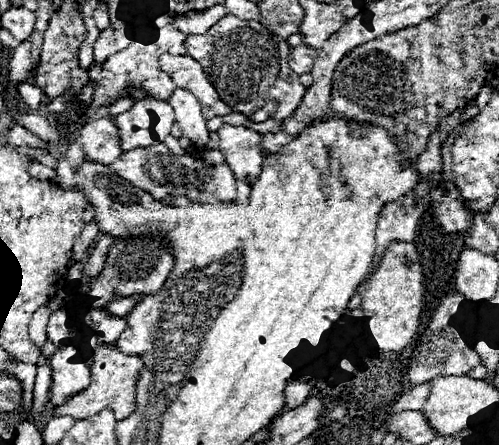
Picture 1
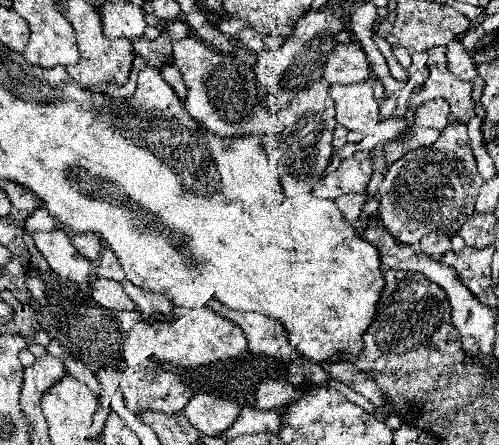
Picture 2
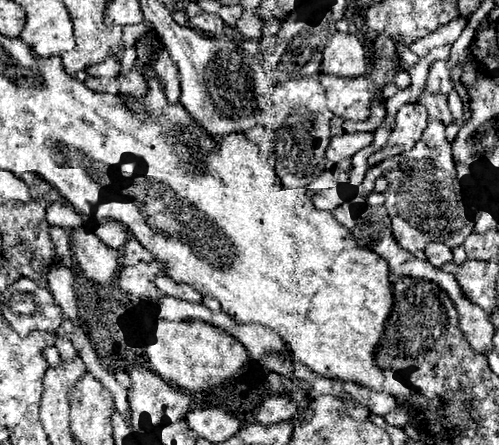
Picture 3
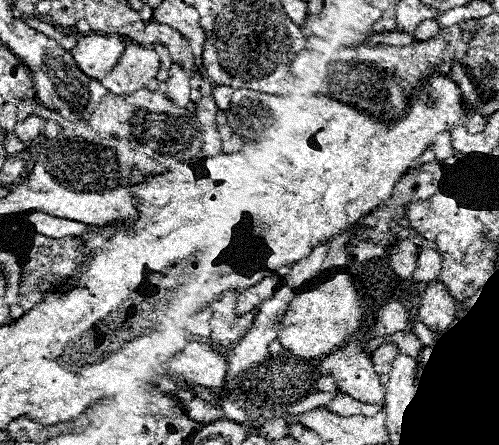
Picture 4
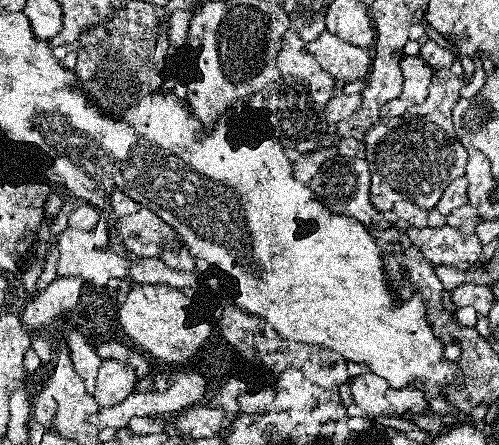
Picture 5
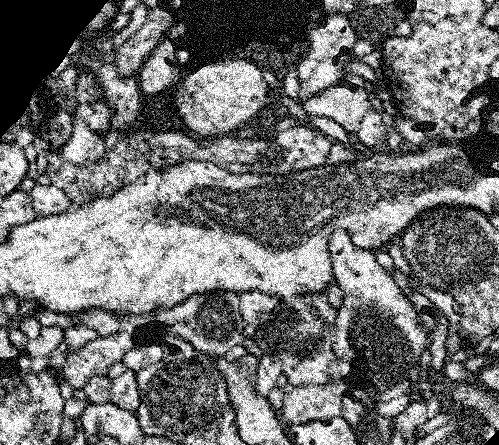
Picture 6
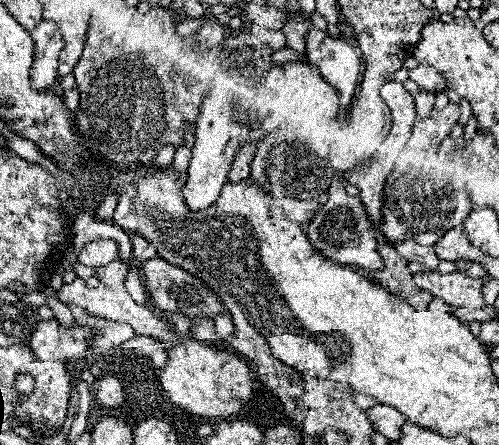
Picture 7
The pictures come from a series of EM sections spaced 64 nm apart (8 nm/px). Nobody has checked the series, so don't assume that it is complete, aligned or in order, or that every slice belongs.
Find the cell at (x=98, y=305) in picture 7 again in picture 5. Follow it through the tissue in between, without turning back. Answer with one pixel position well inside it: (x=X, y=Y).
(x=80, y=252)

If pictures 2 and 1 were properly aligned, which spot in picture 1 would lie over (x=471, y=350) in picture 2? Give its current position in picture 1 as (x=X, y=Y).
(x=404, y=19)

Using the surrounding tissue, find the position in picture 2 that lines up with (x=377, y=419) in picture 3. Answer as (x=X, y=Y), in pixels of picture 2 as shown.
(x=373, y=409)

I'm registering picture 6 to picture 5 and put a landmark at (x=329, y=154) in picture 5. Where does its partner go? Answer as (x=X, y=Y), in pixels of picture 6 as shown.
(x=241, y=334)

